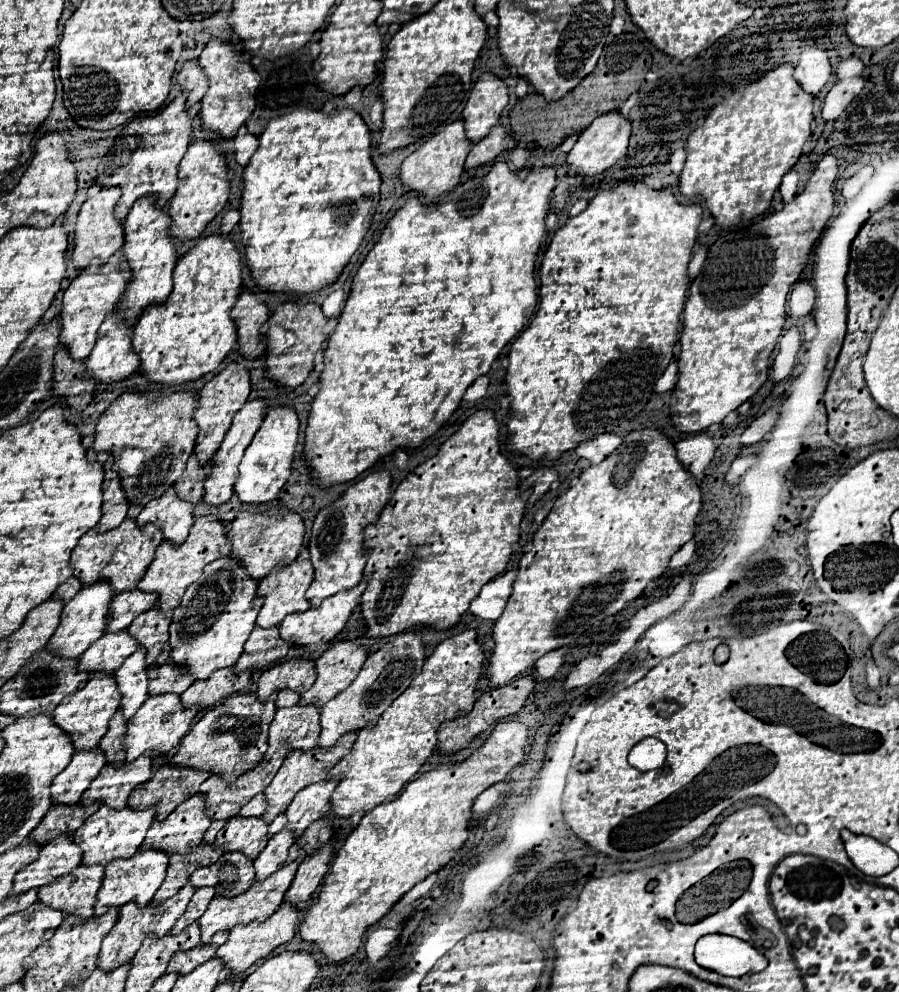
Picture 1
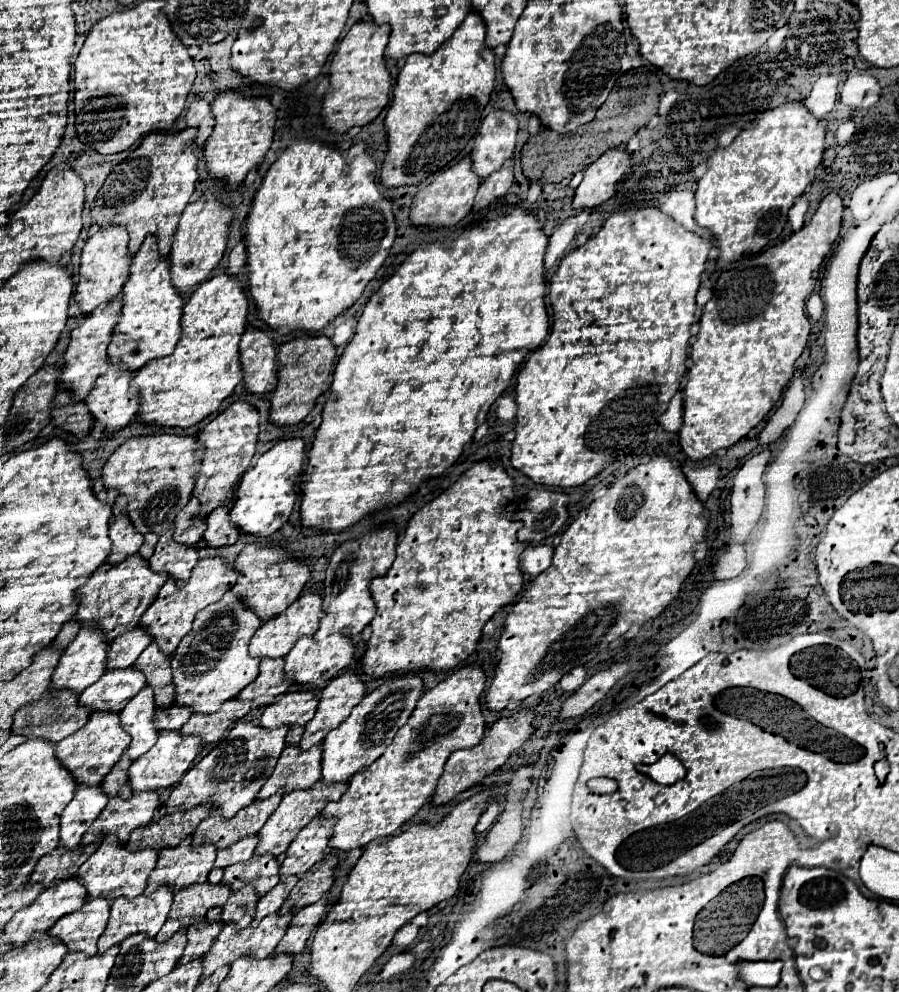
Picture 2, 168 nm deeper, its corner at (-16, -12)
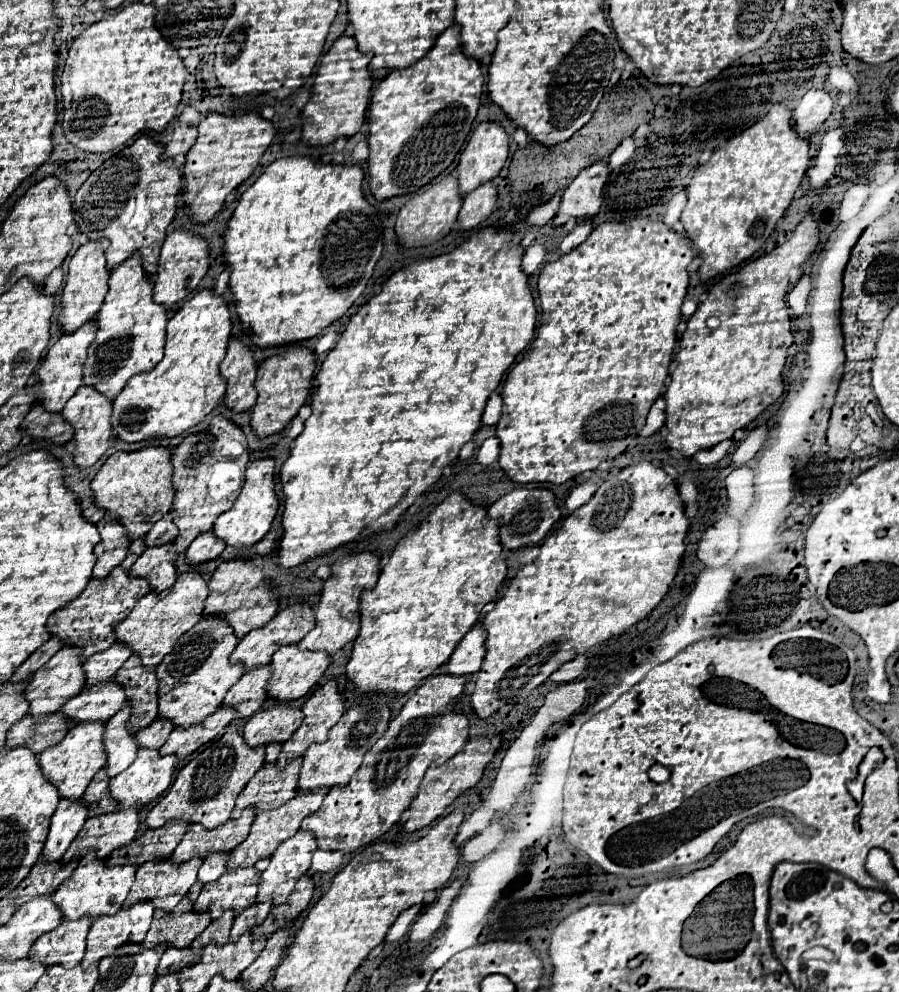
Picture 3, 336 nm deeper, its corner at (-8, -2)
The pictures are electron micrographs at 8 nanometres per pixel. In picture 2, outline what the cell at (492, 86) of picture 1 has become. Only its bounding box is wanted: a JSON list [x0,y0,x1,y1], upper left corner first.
[472,110,518,180]

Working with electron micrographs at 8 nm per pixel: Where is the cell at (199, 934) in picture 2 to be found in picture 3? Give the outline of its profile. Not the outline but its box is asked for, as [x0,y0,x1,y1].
[156,950,200,976]

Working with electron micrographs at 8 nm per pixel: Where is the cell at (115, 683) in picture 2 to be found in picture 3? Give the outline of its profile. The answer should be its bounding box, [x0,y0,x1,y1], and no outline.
[62,680,124,724]

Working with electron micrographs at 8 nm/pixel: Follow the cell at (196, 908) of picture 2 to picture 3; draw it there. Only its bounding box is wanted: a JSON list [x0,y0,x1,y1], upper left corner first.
[142,896,212,948]

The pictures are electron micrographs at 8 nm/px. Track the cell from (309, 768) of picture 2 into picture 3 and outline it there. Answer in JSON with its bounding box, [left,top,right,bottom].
[232,758,302,818]

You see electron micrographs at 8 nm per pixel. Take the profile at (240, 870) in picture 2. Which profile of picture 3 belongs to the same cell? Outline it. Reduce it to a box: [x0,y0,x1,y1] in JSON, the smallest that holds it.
[194,868,260,920]

